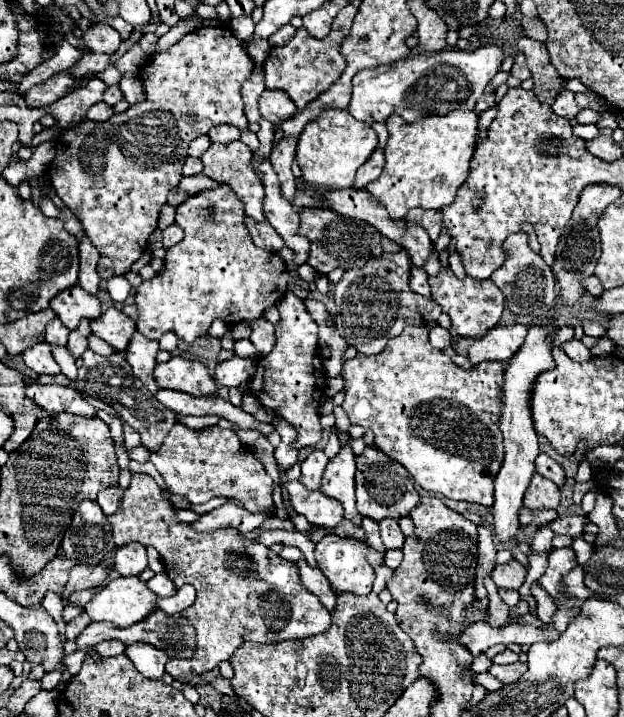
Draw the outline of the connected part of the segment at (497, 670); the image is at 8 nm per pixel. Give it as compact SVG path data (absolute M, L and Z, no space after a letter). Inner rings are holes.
M521 661L513 663L513 665L491 665L491 669L489 669L489 673L491 673L493 677L497 677L497 679L499 679L501 683L505 683L505 685L519 681L519 677L521 677L525 671L527 671L527 663L521 663Z

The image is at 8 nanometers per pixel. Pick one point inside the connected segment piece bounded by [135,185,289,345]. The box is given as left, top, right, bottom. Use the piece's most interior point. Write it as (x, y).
(216, 272)

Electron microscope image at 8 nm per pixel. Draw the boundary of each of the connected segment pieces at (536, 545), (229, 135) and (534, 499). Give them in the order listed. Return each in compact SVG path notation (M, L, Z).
M547 523L547 525L543 525L543 527L539 527L539 531L535 533L535 537L533 537L533 541L531 541L531 549L533 549L533 551L537 551L537 553L551 551L551 549L553 549L553 545L551 545L553 535L555 535L555 533L551 531L549 523Z
M215 125L215 129L209 131L209 137L213 143L229 143L239 139L239 129L235 129L233 125Z
M539 473L533 475L529 489L525 491L525 499L523 505L527 509L557 509L561 499L561 493L557 489L557 485L545 477L541 477Z

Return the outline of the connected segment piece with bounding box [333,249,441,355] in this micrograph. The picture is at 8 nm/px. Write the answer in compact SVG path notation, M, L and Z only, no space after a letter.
M405 249L398 253L384 252L361 269L345 271L335 285L335 323L337 331L349 345L363 355L377 355L391 337L403 333L407 325L427 325L441 315L439 305L427 297L419 297L409 289L411 259Z

